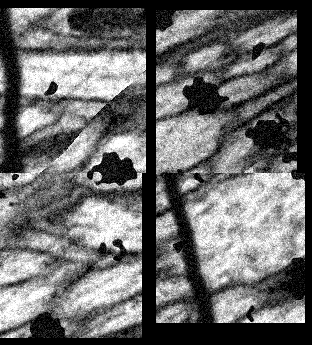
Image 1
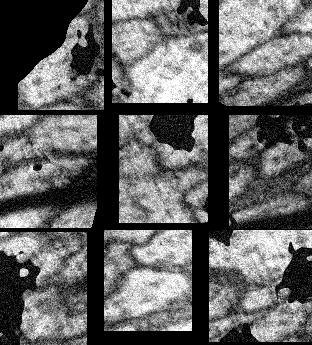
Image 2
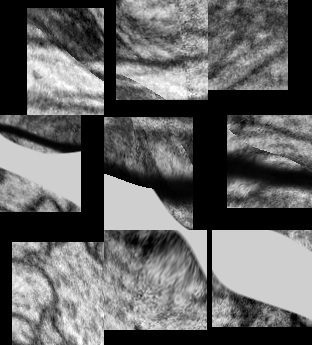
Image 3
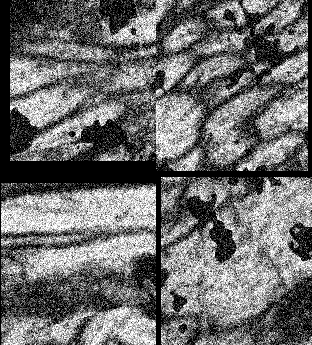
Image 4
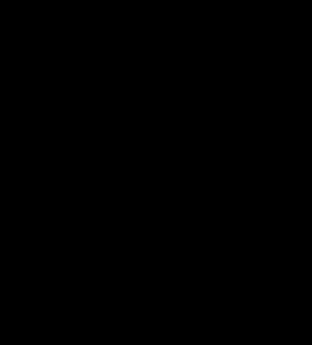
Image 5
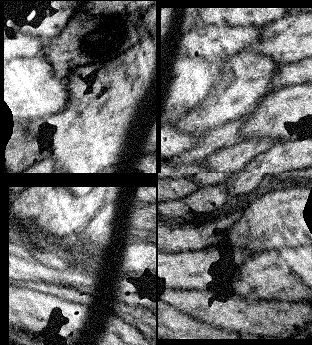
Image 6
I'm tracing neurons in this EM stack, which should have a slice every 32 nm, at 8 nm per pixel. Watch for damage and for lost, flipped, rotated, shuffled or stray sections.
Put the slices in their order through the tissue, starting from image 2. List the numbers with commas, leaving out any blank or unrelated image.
2, 1, 6, 3, 4

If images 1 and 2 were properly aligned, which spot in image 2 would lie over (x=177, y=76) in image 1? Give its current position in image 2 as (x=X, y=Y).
(x=291, y=67)

